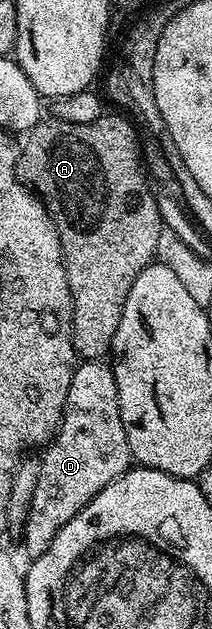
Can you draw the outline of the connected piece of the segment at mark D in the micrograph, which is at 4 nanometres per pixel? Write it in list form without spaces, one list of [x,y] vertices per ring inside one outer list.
[[[84,361],[77,366],[56,438],[47,444],[44,453],[40,459],[42,473],[38,477],[38,489],[34,489],[34,501],[22,534],[22,541],[32,557],[46,553],[58,529],[99,491],[106,489],[106,485],[125,475],[133,466],[130,441],[126,441],[118,405],[118,385],[107,362]]]

